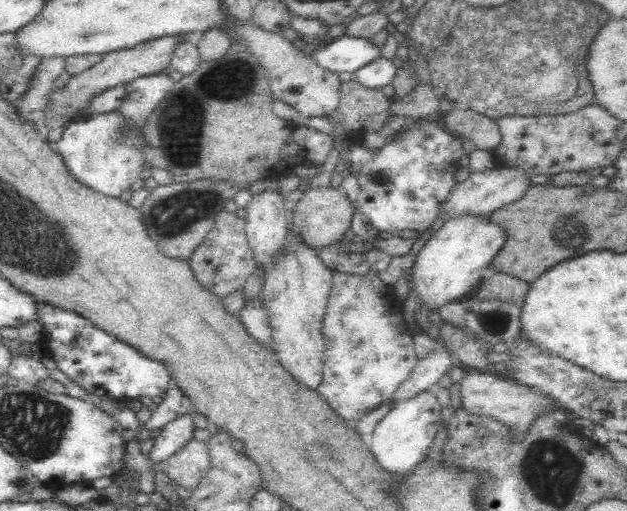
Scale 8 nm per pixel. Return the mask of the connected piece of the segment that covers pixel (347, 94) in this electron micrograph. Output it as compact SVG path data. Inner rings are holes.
M351 79L349 82L344 82L340 88L341 98L337 108L327 114L327 119L331 124L341 124L344 128L344 133L342 133L342 138L347 138L349 140L363 141L369 133L376 133L376 131L381 130L384 123L394 116L395 114L390 114L390 106L393 100L387 97L380 88L365 88L355 79Z

